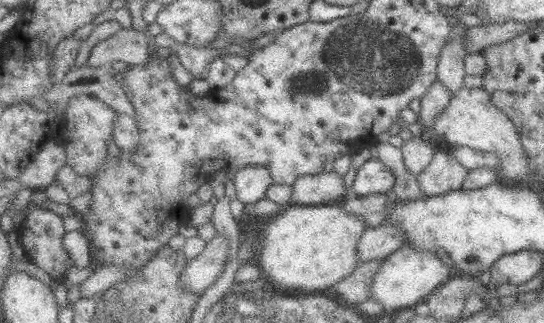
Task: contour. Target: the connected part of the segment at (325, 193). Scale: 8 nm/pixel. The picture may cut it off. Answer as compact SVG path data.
M333 171L323 174L303 175L291 185L289 205L327 204L342 202L350 195L344 188L343 177Z

